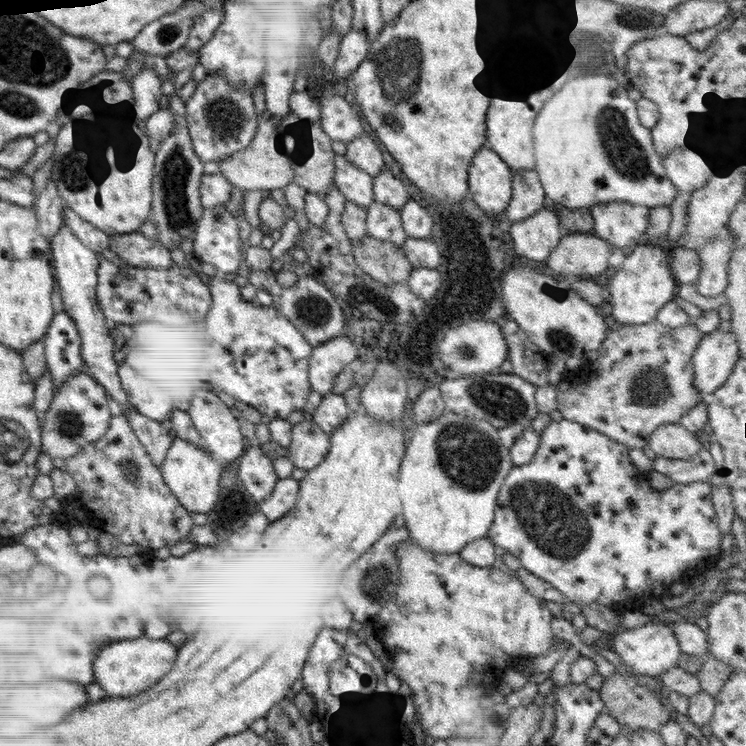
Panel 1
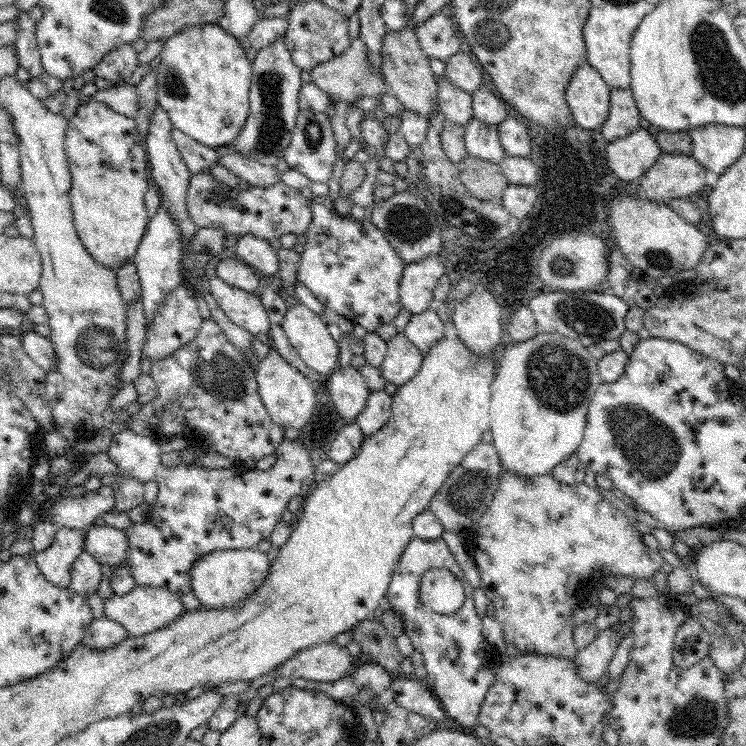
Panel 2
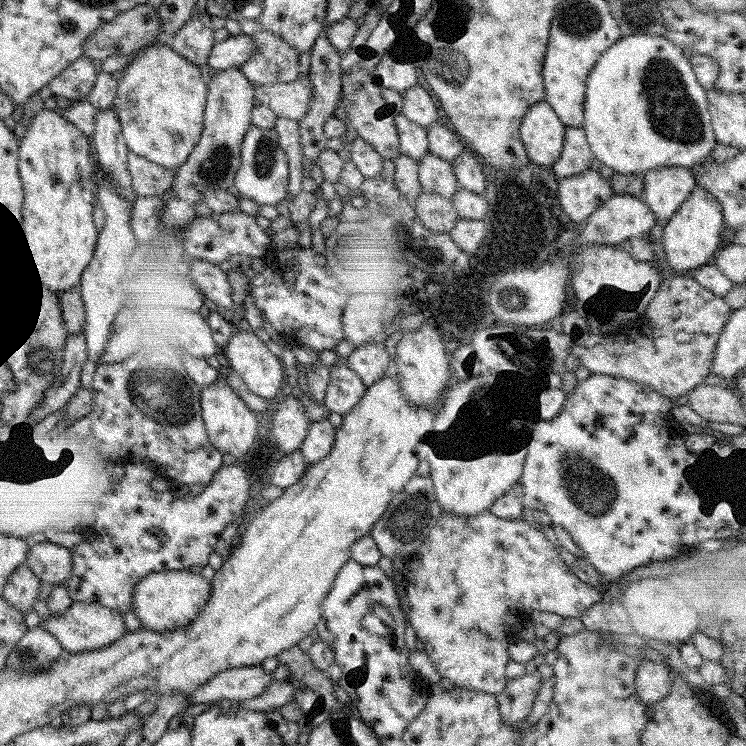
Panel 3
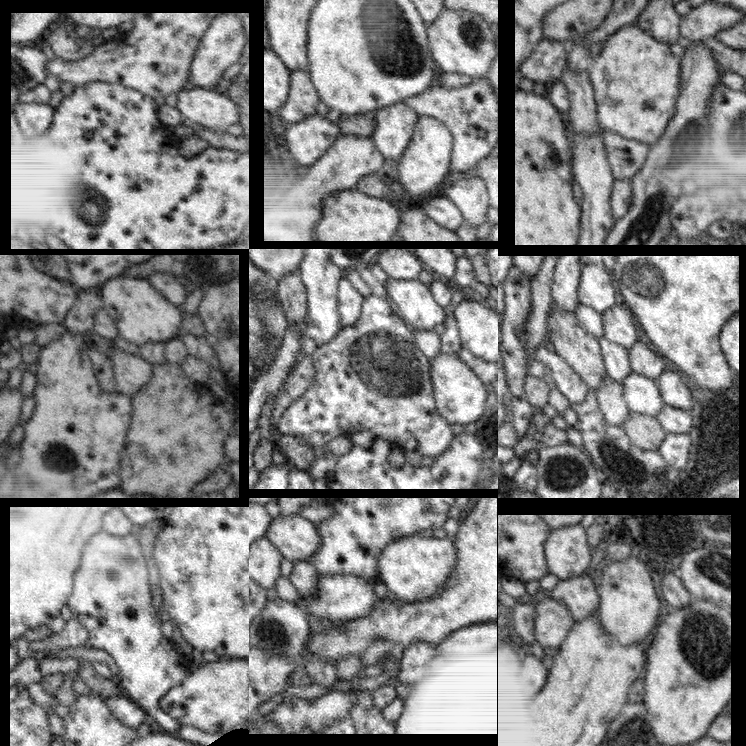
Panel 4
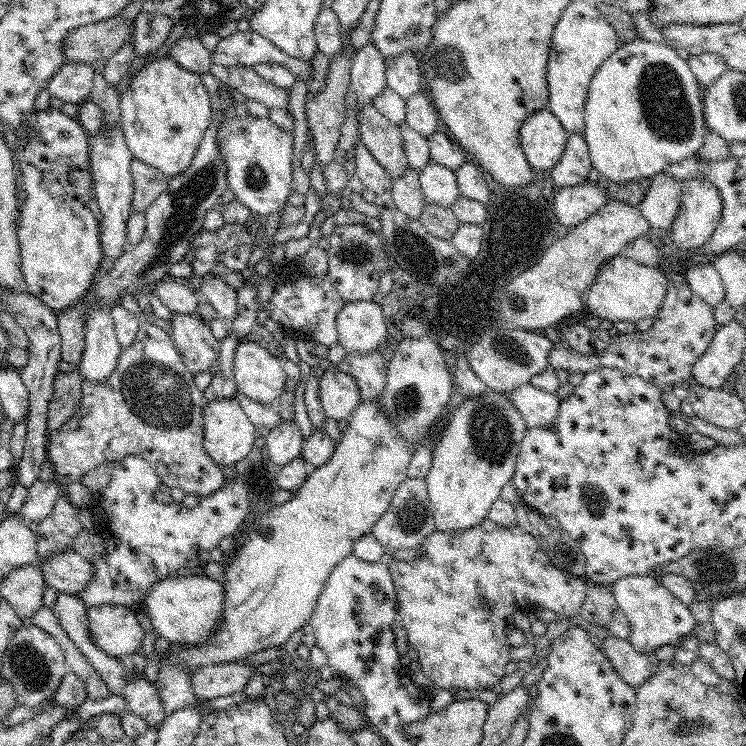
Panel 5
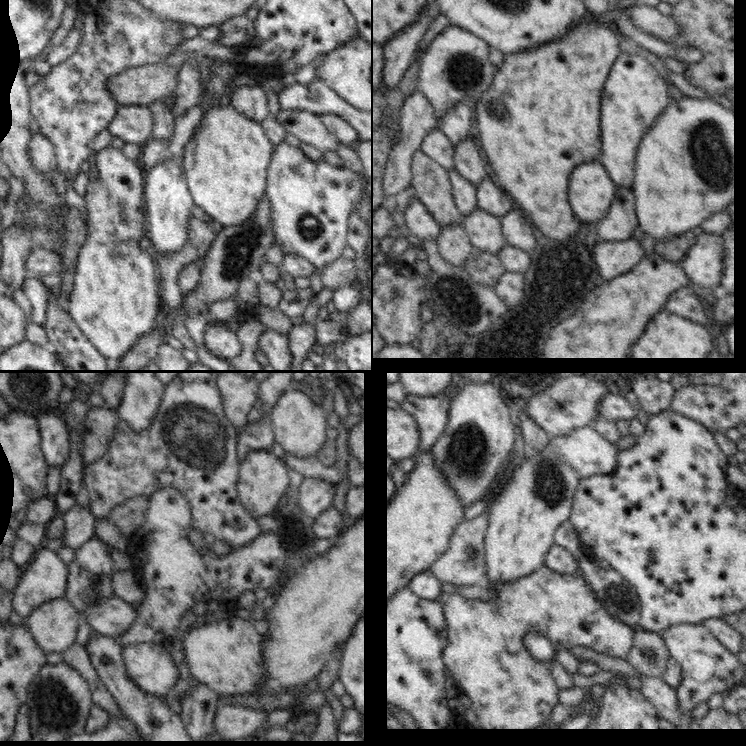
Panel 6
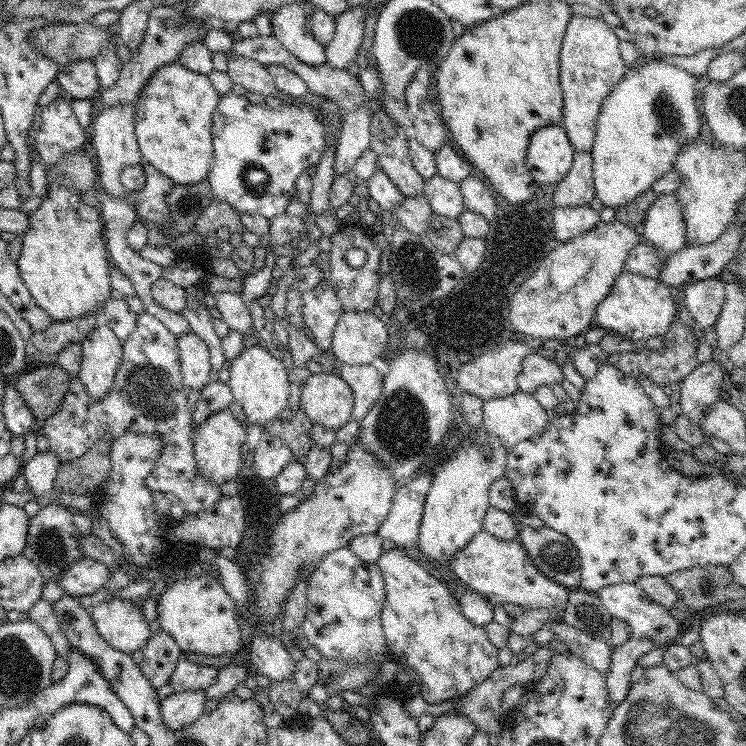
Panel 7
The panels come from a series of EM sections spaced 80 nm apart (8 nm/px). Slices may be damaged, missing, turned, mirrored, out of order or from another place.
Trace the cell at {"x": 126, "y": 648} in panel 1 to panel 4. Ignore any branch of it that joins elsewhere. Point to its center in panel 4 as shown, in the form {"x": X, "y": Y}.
{"x": 415, "y": 569}

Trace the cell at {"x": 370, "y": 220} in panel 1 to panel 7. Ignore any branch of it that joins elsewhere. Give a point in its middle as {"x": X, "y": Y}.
{"x": 444, "y": 196}

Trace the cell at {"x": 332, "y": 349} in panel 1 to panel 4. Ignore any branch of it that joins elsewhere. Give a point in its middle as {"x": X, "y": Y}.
{"x": 569, "y": 554}

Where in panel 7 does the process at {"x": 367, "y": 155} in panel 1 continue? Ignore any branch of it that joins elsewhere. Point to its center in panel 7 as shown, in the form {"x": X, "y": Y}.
{"x": 429, "y": 130}

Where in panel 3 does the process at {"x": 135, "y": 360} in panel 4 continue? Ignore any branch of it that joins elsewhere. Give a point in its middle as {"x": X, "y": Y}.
{"x": 653, "y": 681}

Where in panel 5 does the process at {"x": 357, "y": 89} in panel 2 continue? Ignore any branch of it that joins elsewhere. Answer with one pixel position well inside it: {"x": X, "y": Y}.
{"x": 245, "y": 79}

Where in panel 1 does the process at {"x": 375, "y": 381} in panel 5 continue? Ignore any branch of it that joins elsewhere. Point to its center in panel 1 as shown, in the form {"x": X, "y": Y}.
{"x": 333, "y": 410}

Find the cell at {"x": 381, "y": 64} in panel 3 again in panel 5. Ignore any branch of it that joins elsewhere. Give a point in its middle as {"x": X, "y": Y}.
{"x": 404, "y": 72}

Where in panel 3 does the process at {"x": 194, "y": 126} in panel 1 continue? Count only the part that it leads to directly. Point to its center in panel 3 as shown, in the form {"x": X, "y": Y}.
{"x": 275, "y": 62}

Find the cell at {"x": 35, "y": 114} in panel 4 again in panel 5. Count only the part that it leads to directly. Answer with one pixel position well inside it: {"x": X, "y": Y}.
{"x": 539, "y": 408}

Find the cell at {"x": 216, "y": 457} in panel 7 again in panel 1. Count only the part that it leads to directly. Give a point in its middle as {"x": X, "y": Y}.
{"x": 194, "y": 478}

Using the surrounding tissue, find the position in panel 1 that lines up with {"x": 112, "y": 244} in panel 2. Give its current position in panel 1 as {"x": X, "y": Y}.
{"x": 17, "y": 337}

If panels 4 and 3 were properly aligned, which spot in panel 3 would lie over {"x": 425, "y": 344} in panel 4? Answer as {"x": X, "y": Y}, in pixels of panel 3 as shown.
{"x": 199, "y": 378}

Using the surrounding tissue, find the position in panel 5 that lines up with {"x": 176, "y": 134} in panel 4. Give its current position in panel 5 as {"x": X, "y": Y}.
{"x": 684, "y": 429}

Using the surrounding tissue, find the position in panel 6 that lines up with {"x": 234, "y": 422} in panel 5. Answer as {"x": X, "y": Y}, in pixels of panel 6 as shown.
{"x": 272, "y": 466}

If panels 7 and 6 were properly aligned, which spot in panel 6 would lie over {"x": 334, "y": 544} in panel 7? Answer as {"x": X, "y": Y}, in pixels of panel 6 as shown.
{"x": 395, "y": 579}

